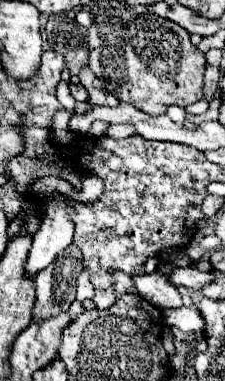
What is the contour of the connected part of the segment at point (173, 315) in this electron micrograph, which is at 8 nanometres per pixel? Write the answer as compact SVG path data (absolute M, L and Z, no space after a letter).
M191 306L191 308L171 308L171 310L163 310L163 318L165 324L171 328L179 328L181 332L199 332L203 330L203 318L199 316L199 312Z

